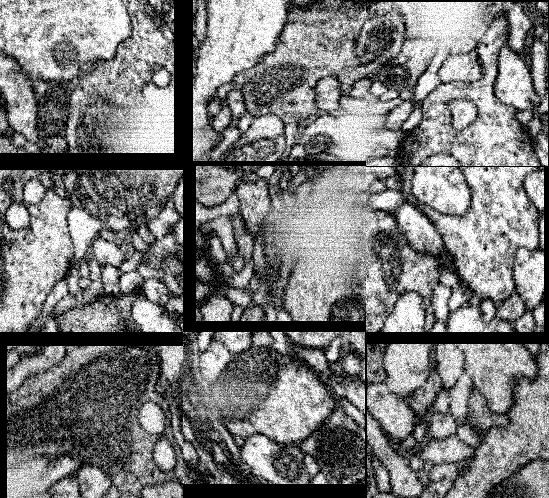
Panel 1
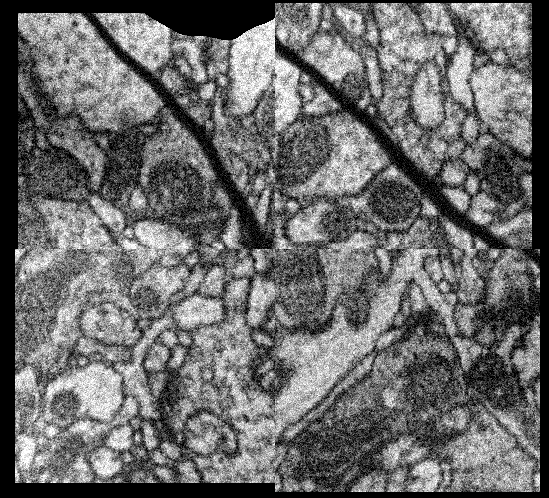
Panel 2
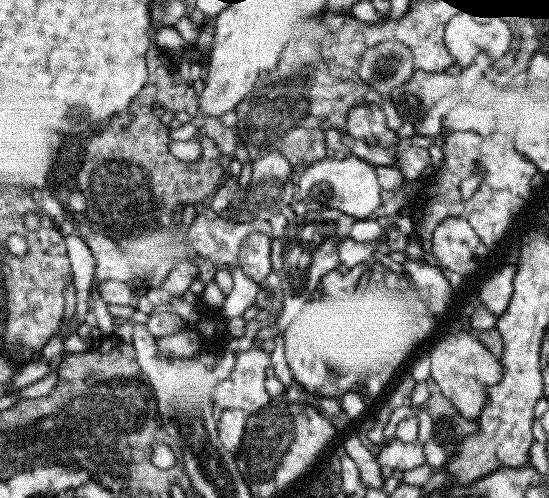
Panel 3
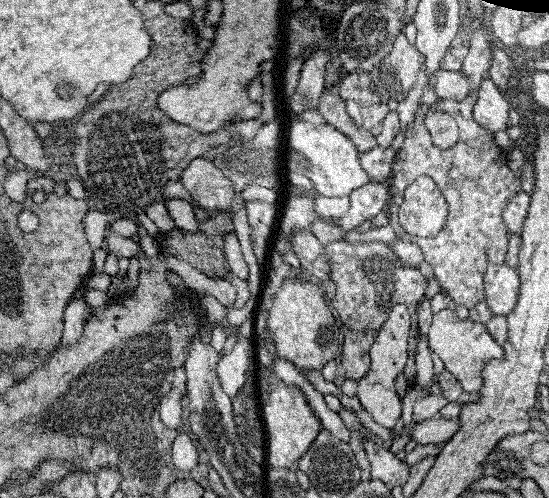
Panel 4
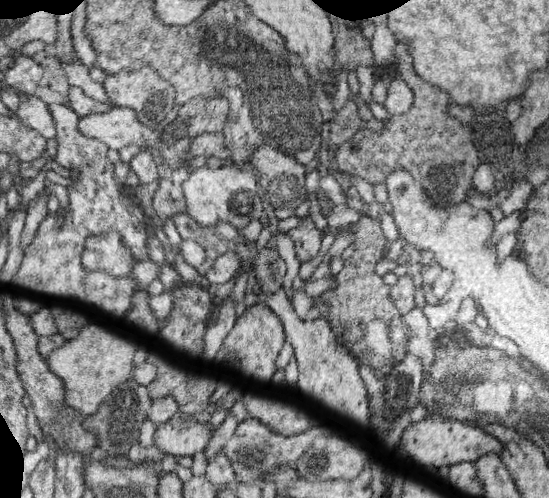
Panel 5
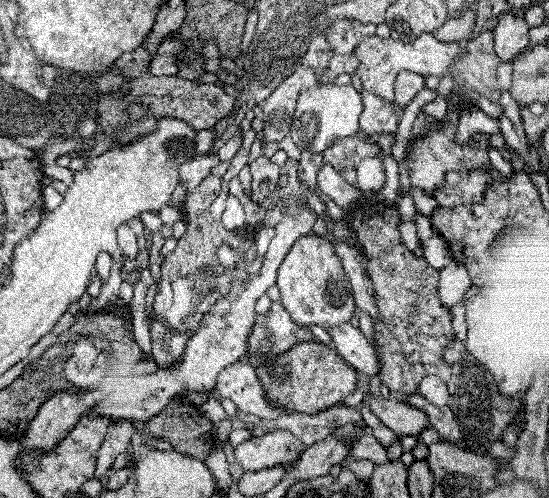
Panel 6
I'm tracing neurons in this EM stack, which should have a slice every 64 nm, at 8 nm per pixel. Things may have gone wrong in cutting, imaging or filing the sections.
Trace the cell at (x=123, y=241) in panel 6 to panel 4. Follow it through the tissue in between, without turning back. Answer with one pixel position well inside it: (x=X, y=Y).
(x=124, y=248)

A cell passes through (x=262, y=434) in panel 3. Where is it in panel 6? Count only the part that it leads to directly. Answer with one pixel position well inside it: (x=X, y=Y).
(x=315, y=376)

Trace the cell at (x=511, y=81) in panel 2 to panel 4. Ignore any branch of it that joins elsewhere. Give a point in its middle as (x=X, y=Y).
(x=465, y=345)

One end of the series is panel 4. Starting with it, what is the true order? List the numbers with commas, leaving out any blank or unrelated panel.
4, 1, 3, 2, 5, 6

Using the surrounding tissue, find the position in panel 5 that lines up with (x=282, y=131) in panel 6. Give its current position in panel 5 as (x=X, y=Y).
(x=277, y=199)

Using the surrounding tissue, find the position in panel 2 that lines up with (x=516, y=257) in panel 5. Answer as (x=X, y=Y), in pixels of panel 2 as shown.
(x=367, y=250)

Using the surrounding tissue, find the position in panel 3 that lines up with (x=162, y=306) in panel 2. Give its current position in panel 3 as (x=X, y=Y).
(x=424, y=110)

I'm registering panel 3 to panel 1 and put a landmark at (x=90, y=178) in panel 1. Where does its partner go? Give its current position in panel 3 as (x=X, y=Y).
(x=92, y=210)

